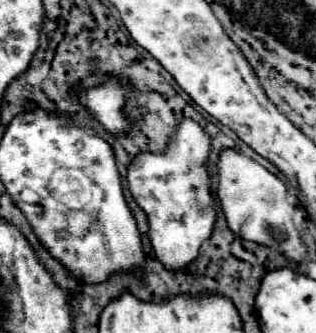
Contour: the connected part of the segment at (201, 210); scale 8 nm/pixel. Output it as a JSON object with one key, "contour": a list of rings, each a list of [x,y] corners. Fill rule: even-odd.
{"contour":[[[187,118],[177,126],[163,152],[141,152],[129,164],[129,190],[145,210],[153,250],[169,270],[177,270],[193,262],[201,242],[213,232],[217,212],[207,172],[209,154],[211,140],[207,138],[205,128]]]}

